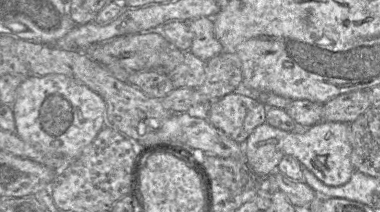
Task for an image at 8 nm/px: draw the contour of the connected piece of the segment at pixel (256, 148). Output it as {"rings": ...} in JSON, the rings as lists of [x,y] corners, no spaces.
{"rings":[[[320,121],[309,127],[304,133],[295,133],[264,123],[257,126],[244,143],[246,162],[259,178],[265,178],[276,171],[285,155],[291,155],[327,186],[342,186],[350,180],[354,172],[351,162],[352,147],[349,124]]]}

